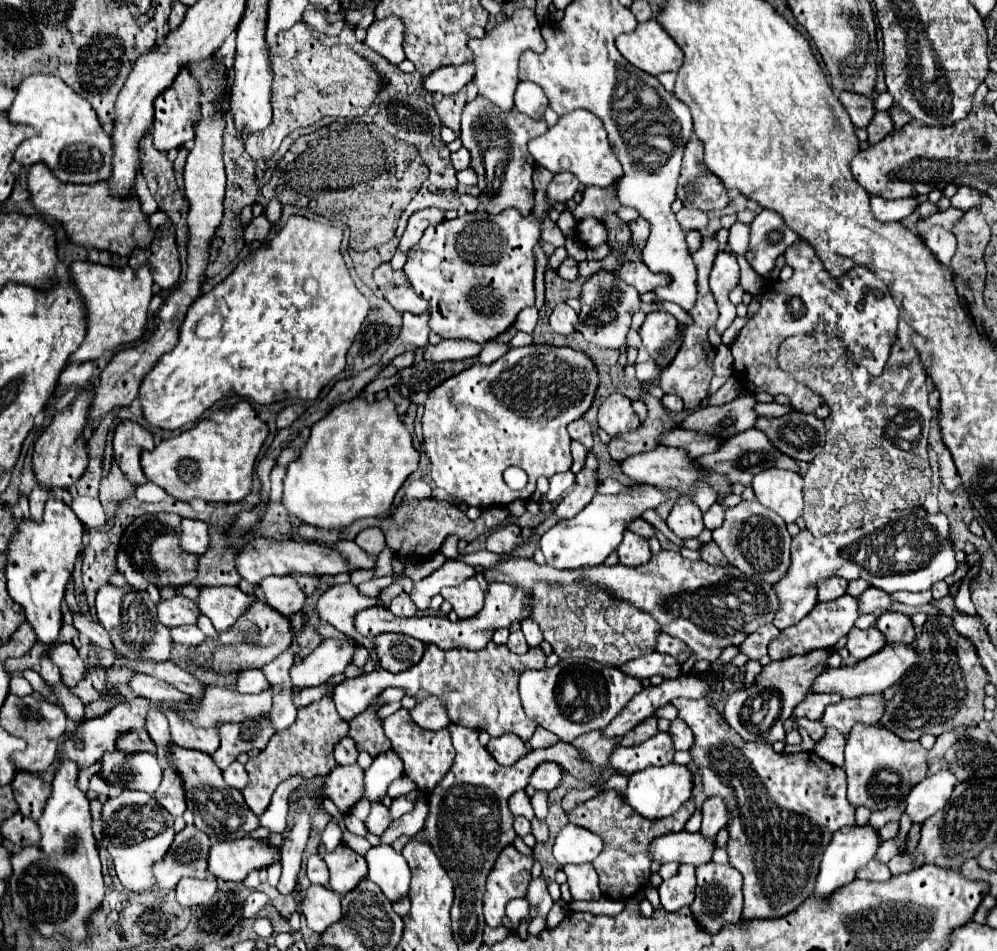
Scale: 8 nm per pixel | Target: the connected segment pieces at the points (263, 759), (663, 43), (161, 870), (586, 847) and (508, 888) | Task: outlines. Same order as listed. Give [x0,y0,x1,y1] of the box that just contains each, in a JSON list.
[[243,697,347,815],[617,19,683,75],[153,825,211,889],[553,823,603,865],[483,845,533,927]]

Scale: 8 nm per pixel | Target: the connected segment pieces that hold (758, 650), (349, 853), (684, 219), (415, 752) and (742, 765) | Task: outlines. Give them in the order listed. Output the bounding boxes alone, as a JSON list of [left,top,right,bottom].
[[741,625,779,659],[319,845,367,895],[677,207,707,231],[383,709,455,793],[673,699,855,919]]

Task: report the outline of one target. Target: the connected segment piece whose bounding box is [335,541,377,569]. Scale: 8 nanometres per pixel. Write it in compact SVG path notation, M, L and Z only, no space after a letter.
M341 541L341 543L335 545L335 549L339 553L343 553L353 565L363 567L363 569L375 569L377 557L373 553L367 553L365 549L361 549L355 541Z

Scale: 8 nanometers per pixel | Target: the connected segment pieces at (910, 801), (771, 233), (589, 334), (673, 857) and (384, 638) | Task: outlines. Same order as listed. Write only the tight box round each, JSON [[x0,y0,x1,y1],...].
[[905,769,957,825],[745,209,799,275],[579,271,639,349],[651,831,715,865],[373,633,425,673]]

